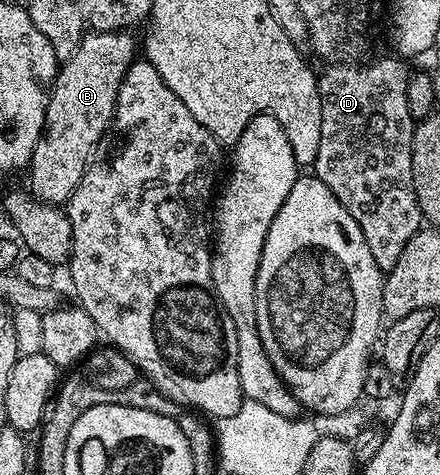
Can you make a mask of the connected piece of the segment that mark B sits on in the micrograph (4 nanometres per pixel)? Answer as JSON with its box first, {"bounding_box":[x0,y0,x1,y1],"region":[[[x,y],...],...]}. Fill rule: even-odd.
{"bounding_box":[28,30,136,206],"region":[[[126,30],[87,32],[71,56],[65,57],[50,89],[46,125],[30,159],[28,191],[46,204],[62,206],[80,186],[94,151],[113,119],[122,79],[136,59],[134,40]]]}

